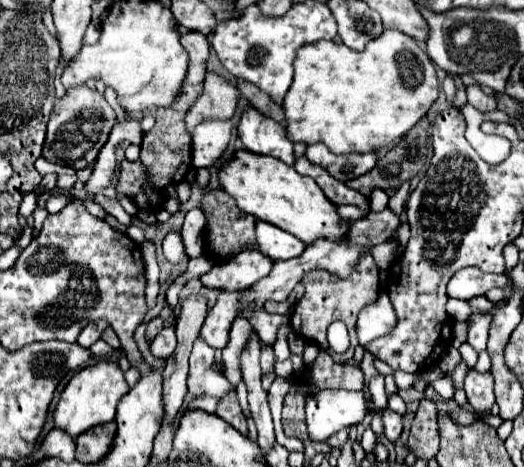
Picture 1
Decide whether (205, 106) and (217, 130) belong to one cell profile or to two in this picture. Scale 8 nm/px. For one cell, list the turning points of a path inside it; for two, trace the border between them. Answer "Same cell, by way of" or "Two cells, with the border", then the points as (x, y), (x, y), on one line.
Two cells, with the border (191, 136), (194, 134), (196, 127), (198, 127), (198, 125), (200, 123), (203, 123), (204, 121), (228, 121), (231, 119)

